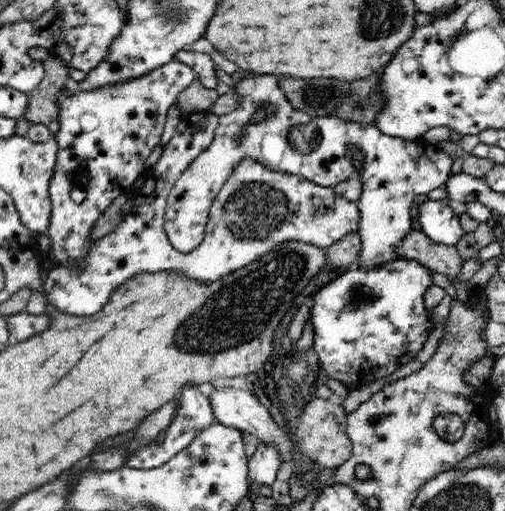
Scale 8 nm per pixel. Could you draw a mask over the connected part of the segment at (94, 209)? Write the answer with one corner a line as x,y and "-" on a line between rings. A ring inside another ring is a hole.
171,60
131,81
87,89
63,98
59,109
61,127
55,138
58,146
57,163
49,188
52,212
47,235
51,238
50,253
53,255
53,267
77,268
77,272
83,272
84,257
90,247
95,246
95,241
90,238
97,220
125,188
133,187
133,182
146,173
145,161
148,160
153,148
160,145
171,107
176,104
178,95
194,80
197,80
197,76
189,66
-
75,187
81,187
87,193
81,203
71,200
69,193

